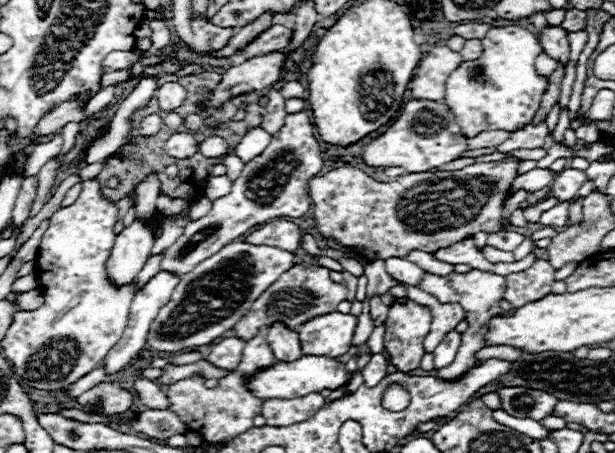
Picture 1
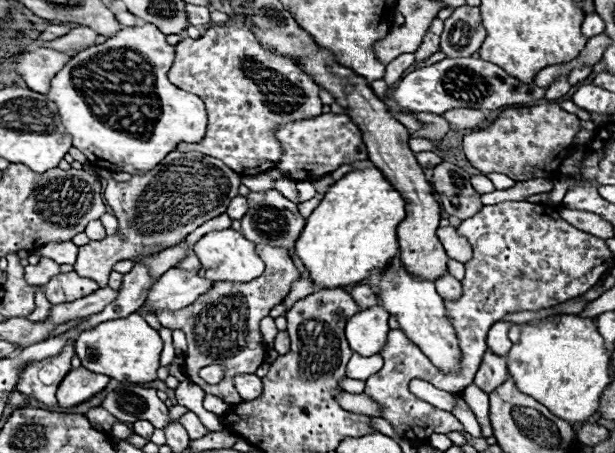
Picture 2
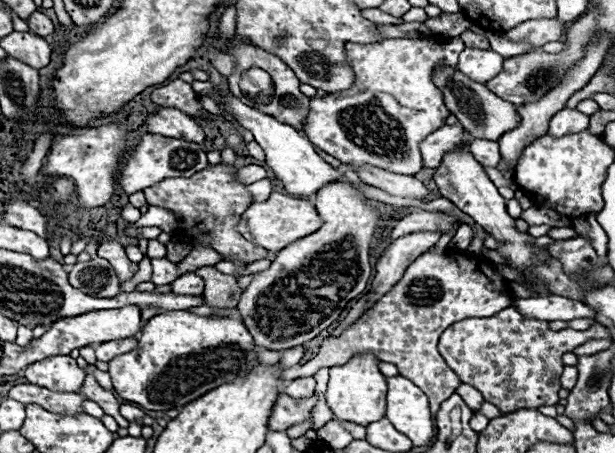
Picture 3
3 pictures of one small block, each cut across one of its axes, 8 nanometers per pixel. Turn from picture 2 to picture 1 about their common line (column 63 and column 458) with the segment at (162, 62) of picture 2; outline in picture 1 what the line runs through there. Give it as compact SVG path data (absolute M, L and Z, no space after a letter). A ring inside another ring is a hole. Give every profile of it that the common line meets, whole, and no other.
M492 26L486 36L482 38L482 56L474 62L464 62L446 82L446 98L444 102L452 108L456 122L462 126L464 134L468 138L484 132L484 130L516 130L524 124L528 124L538 106L540 98L548 86L548 80L536 74L534 60L542 52L540 40L534 32L522 28L522 26Z

